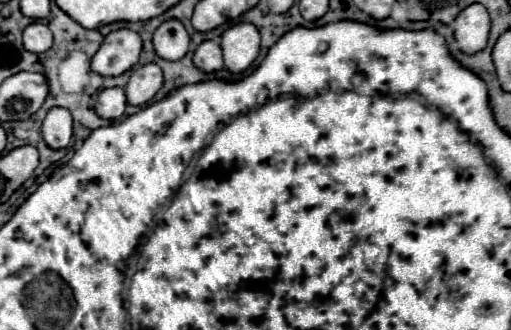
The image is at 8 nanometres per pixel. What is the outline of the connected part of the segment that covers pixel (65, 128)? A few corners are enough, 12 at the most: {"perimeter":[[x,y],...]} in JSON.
{"perimeter":[[52,107],[42,123],[50,149],[64,149],[72,137],[72,115]]}

